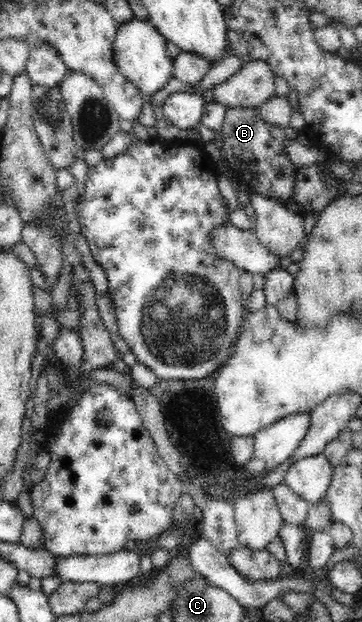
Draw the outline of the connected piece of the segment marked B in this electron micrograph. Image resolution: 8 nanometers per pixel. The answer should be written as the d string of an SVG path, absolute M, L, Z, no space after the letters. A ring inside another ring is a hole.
M228 108L220 130L224 137L222 153L228 165L238 171L251 190L284 204L292 200L296 168L285 152L285 129L265 123L257 108Z

